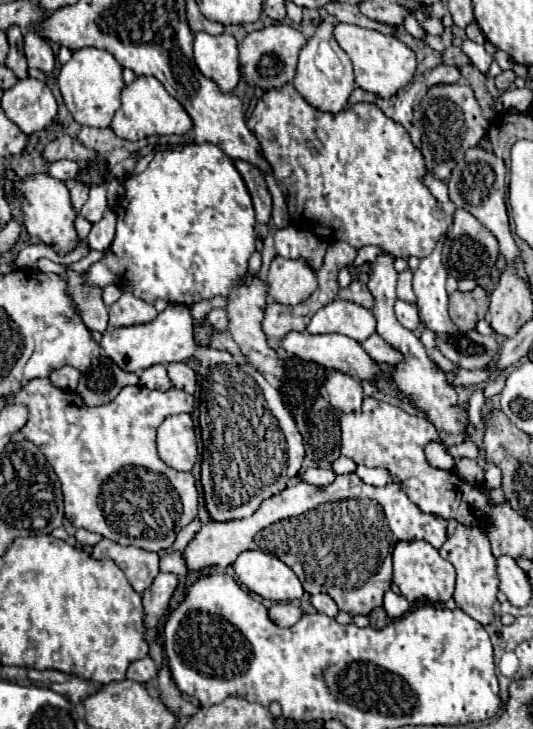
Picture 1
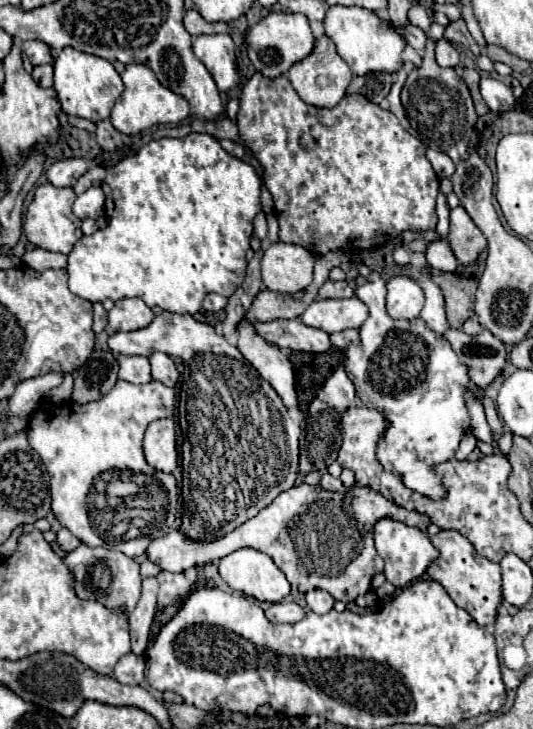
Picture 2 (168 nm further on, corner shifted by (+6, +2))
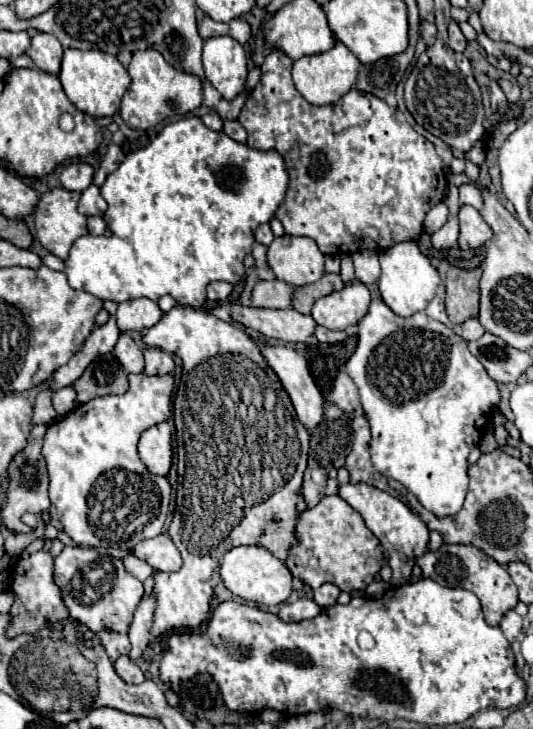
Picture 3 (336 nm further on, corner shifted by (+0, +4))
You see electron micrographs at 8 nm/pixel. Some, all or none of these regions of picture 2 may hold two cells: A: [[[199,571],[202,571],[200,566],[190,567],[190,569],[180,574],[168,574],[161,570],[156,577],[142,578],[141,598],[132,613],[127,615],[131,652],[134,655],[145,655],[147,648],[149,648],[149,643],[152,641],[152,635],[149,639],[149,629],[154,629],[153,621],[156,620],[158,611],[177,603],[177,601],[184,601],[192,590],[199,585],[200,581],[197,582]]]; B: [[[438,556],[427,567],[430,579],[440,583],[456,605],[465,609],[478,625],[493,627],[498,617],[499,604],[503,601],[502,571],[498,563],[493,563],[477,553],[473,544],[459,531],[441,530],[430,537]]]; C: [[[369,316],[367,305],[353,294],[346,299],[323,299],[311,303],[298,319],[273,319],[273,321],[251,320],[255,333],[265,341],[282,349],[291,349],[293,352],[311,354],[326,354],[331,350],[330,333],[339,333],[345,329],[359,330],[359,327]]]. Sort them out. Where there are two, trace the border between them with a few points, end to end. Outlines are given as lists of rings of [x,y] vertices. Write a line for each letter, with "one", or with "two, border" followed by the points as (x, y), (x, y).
A: two, border (156, 577), (158, 584), (156, 604), (159, 610)
B: one
C: two, border (299, 320), (310, 326), (321, 328), (328, 334)

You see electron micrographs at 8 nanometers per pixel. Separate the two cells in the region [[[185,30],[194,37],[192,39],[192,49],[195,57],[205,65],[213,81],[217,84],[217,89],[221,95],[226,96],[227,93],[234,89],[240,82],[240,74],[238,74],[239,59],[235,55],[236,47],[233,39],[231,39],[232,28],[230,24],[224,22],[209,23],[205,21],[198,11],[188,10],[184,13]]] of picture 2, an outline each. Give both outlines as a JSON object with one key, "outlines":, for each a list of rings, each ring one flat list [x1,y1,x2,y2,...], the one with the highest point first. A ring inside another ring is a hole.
{"outlines":[[[188,10,184,13,185,30,189,32,192,37,197,37,203,34,232,34,230,24,224,22,209,23,205,21,198,11]],[[203,34,192,39,195,57,205,65,221,95,234,89,240,82,238,74,239,59,235,55,236,47,230,35]]]}

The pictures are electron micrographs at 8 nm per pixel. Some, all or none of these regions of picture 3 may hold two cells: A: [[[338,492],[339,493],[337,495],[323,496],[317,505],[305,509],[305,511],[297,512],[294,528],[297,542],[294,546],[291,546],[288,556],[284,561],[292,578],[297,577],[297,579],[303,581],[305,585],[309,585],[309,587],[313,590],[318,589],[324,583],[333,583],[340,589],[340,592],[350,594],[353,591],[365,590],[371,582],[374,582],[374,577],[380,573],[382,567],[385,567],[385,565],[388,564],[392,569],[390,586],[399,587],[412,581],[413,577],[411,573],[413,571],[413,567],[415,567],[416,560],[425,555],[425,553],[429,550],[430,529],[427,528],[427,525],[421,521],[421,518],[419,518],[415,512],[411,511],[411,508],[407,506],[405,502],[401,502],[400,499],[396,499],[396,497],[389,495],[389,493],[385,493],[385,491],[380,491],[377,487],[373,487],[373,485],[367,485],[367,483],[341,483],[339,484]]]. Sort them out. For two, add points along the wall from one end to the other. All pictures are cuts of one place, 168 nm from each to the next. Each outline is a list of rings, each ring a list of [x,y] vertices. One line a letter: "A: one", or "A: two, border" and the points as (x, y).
A: two, border (337, 494), (362, 518), (366, 528), (379, 541), (388, 563)

